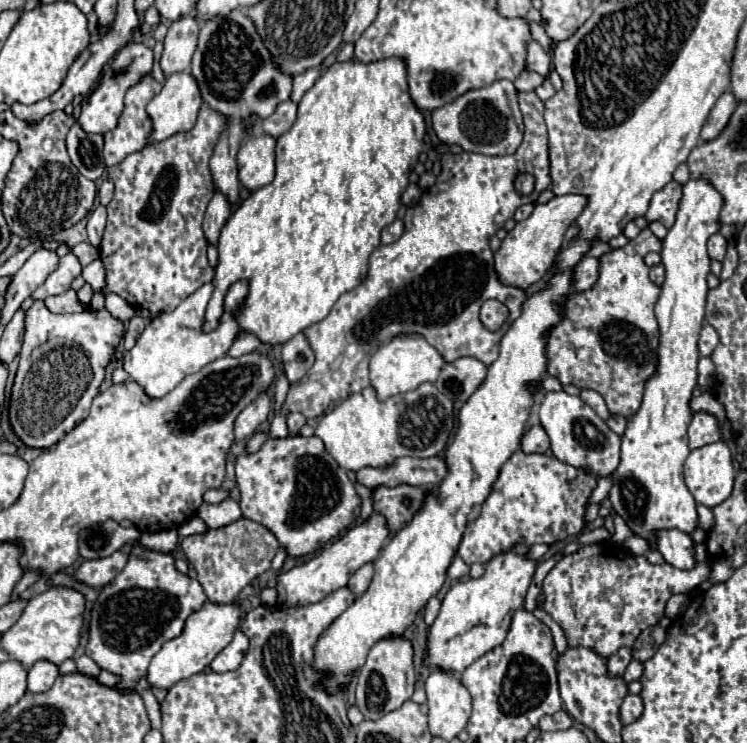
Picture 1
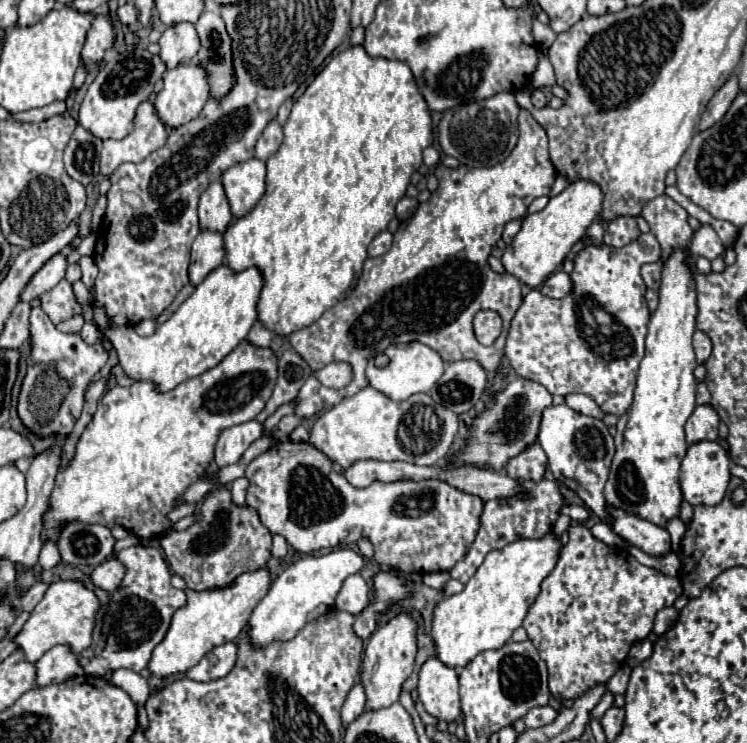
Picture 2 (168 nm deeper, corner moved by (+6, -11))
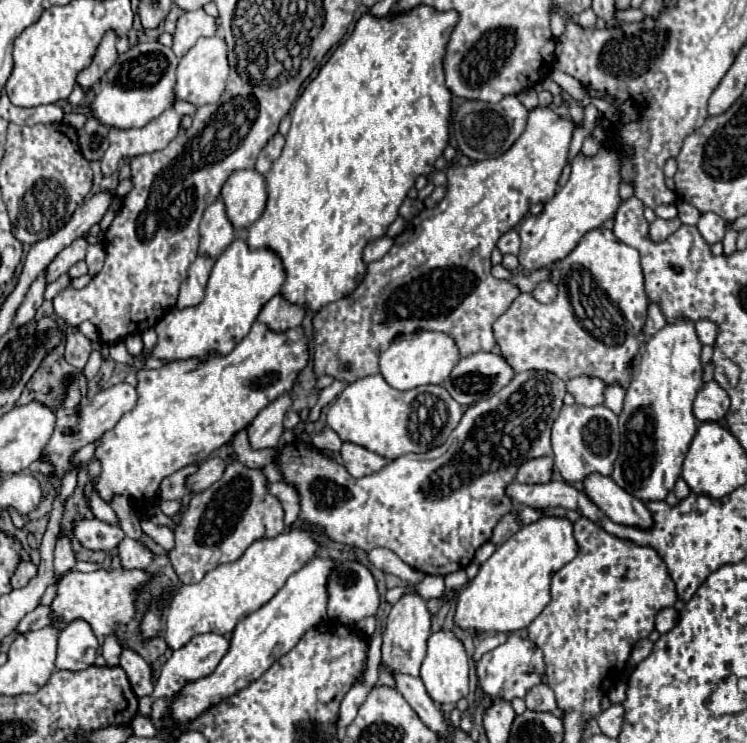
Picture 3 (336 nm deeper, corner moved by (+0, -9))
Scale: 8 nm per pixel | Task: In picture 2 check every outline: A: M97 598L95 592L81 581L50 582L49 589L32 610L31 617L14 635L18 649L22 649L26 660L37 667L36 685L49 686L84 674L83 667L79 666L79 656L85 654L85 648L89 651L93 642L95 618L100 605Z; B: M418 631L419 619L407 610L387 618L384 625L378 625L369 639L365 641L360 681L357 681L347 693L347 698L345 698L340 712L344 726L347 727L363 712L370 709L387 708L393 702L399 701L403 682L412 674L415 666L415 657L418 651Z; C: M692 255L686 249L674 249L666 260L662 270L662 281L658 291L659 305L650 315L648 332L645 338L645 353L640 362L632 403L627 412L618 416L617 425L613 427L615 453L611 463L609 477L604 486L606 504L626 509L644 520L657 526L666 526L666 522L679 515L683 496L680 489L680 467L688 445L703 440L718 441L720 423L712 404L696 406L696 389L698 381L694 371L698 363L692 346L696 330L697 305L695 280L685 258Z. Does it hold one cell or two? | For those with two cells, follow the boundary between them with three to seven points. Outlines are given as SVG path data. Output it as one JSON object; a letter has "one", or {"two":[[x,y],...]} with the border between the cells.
{"A":{"two":[[78,656],[66,643],[59,643],[48,649],[34,662]]},"B":{"two":[[360,681],[366,696],[366,710]]},"C":{"two":[[696,406],[688,416],[683,427],[685,440],[688,444]]}}

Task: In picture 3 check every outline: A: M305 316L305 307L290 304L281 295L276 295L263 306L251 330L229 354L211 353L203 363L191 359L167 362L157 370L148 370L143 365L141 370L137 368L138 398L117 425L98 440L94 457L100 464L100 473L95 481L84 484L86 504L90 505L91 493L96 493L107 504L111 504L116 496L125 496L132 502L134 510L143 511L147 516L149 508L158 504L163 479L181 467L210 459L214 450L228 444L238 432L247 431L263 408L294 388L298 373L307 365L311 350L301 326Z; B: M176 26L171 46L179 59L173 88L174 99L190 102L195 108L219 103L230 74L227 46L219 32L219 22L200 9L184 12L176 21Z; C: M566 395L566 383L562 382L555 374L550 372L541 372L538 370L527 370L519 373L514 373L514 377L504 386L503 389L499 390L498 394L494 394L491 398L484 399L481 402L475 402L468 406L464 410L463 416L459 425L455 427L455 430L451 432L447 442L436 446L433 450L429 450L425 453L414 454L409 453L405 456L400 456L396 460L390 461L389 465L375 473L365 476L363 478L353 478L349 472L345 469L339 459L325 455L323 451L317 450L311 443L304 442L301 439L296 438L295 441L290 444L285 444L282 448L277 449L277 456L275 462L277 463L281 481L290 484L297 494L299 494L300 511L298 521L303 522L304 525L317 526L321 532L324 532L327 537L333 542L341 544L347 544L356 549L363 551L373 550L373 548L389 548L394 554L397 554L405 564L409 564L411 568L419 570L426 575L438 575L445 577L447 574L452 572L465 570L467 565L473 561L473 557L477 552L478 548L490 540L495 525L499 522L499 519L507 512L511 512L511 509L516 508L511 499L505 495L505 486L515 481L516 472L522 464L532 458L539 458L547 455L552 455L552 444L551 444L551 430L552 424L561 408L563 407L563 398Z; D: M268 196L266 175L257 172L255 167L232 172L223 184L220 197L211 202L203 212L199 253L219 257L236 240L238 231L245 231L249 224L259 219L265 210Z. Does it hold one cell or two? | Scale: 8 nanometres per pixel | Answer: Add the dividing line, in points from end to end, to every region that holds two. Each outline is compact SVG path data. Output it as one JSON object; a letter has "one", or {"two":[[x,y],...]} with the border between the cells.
{"A":{"two":[[256,321],[263,323],[274,331],[285,331],[300,325]]},"B":{"two":[[219,33],[201,37],[180,59]]},"C":"one","D":{"two":[[220,196],[228,220],[238,230]]}}

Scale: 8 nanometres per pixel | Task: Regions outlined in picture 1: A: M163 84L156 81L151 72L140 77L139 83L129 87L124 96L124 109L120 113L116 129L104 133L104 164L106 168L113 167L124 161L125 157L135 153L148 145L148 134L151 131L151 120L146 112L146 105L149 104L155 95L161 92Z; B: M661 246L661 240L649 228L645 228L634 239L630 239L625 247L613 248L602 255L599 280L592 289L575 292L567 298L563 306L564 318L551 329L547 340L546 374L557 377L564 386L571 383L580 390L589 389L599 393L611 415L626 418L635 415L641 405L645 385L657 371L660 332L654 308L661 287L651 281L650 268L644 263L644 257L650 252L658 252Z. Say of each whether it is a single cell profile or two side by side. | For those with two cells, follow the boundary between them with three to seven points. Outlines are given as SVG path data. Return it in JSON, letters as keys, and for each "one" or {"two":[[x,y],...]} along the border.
{"A":"one","B":"one"}

